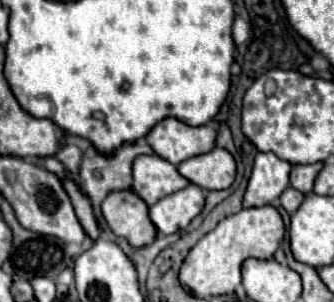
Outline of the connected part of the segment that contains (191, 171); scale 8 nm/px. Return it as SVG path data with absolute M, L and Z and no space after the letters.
M214 147L212 151L204 155L190 157L178 165L178 171L194 185L216 191L216 189L228 189L234 183L236 175L236 161L234 157L222 149Z

